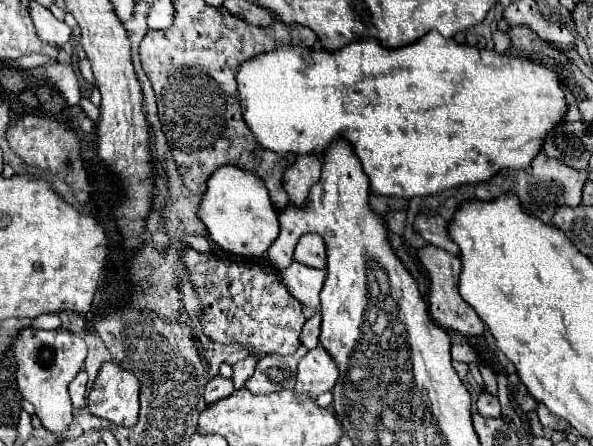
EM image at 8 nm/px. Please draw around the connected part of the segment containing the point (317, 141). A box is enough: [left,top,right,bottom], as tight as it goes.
[238,30,568,198]

